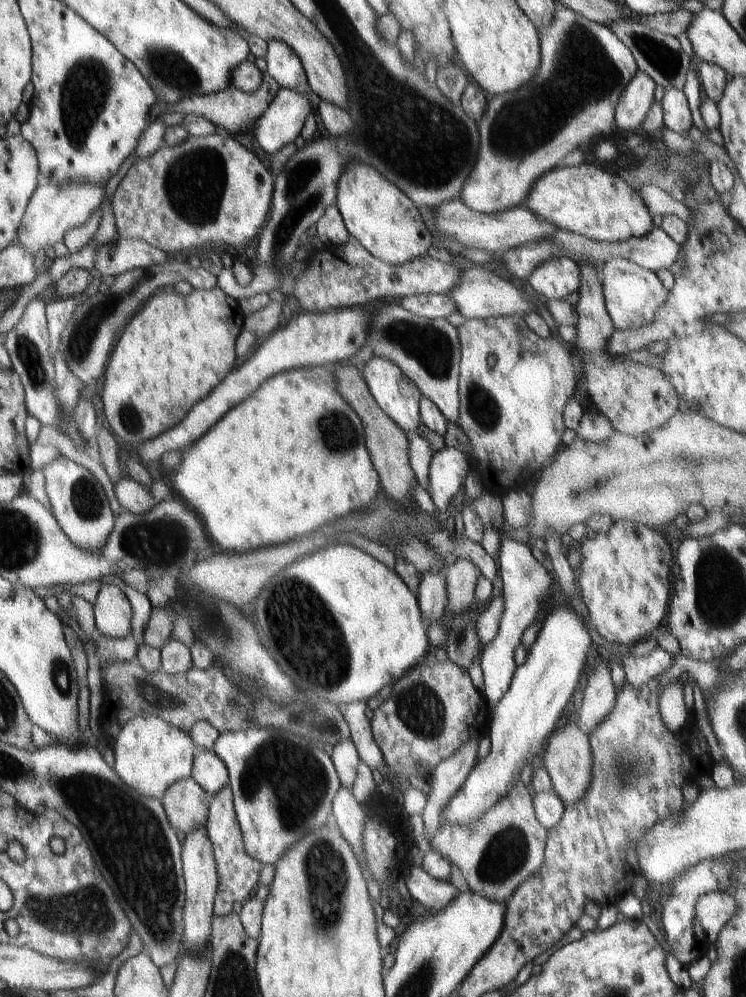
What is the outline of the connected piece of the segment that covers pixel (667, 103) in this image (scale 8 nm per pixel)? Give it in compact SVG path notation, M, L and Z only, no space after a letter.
M665 89L660 104L663 108L664 127L686 137L688 130L694 124L684 93L678 89Z

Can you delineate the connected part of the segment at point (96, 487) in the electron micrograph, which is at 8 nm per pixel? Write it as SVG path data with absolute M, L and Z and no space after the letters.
M64 455L42 467L45 476L45 490L50 501L52 514L60 528L80 548L95 551L99 549L115 528L115 517L106 499L106 493L98 479L82 465Z

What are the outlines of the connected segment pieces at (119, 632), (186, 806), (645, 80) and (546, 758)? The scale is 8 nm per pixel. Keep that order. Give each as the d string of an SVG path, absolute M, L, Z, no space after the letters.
M101 584L93 605L93 615L102 635L121 639L131 634L133 608L118 587Z
M190 776L168 787L161 798L169 823L185 834L205 826L208 814L205 790Z
M638 70L634 73L615 108L615 126L619 134L640 132L641 124L655 102L656 86L654 80L645 72Z
M576 724L556 727L545 740L545 746L542 765L551 778L553 791L561 798L564 805L584 799L591 781L591 748L586 730Z

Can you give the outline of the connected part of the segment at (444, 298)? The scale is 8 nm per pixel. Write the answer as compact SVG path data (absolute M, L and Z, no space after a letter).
M419 294L402 298L402 306L413 315L425 319L446 319L457 312L455 302L445 294Z

